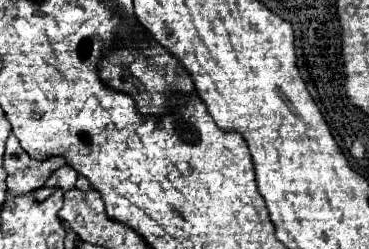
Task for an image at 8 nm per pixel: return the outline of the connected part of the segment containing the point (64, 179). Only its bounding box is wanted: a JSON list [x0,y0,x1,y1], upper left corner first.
[35,166,77,200]

